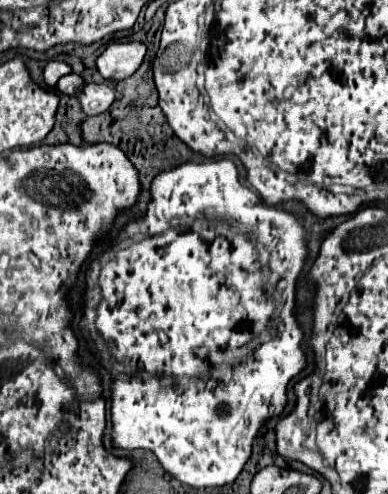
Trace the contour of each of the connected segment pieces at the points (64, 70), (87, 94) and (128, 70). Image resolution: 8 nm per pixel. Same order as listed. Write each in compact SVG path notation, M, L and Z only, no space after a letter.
M54 60L54 62L50 62L50 64L44 68L44 80L46 80L48 86L56 86L56 82L58 82L62 76L70 74L70 72L72 72L72 68L70 68L66 62Z
M86 84L82 94L78 96L84 114L96 116L106 112L114 102L114 90L108 84Z
M112 42L96 60L100 74L106 80L124 80L132 76L146 54L146 44L142 42Z

